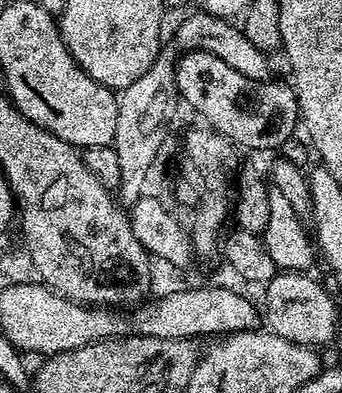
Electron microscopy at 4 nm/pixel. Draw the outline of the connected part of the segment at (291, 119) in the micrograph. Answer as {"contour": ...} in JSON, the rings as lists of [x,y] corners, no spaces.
{"contour":[[[190,51],[188,54],[181,55],[176,62],[176,68],[177,88],[183,105],[197,110],[208,121],[205,123],[211,129],[217,134],[224,135],[237,147],[245,146],[248,150],[276,150],[295,130],[298,130],[300,106],[296,103],[295,89],[287,81],[286,83],[276,82],[276,80],[252,81],[242,73],[234,71],[218,56],[204,51]]]}

